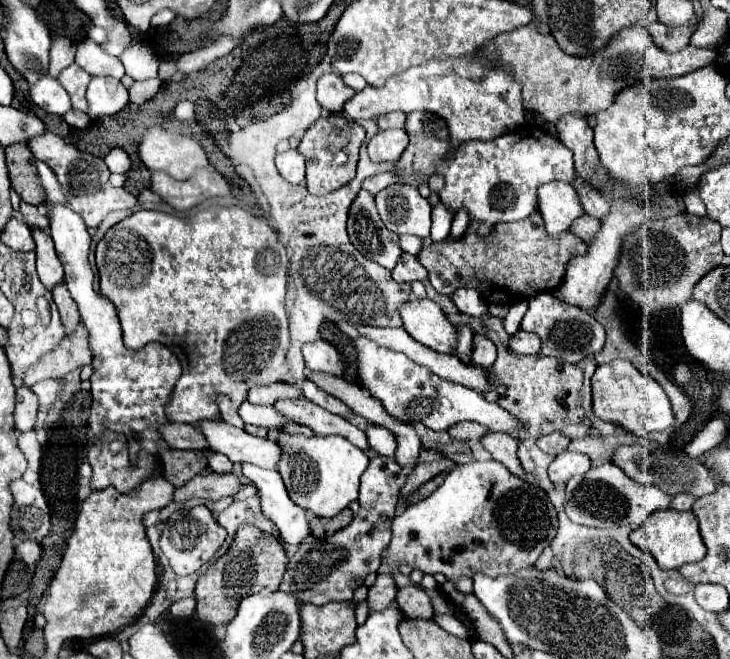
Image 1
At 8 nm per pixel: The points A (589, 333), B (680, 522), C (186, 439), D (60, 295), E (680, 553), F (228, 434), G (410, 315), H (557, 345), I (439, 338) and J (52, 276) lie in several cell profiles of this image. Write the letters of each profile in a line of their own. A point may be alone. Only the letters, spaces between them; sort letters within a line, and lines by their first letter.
A H
B E
C
D
F
G I
J

